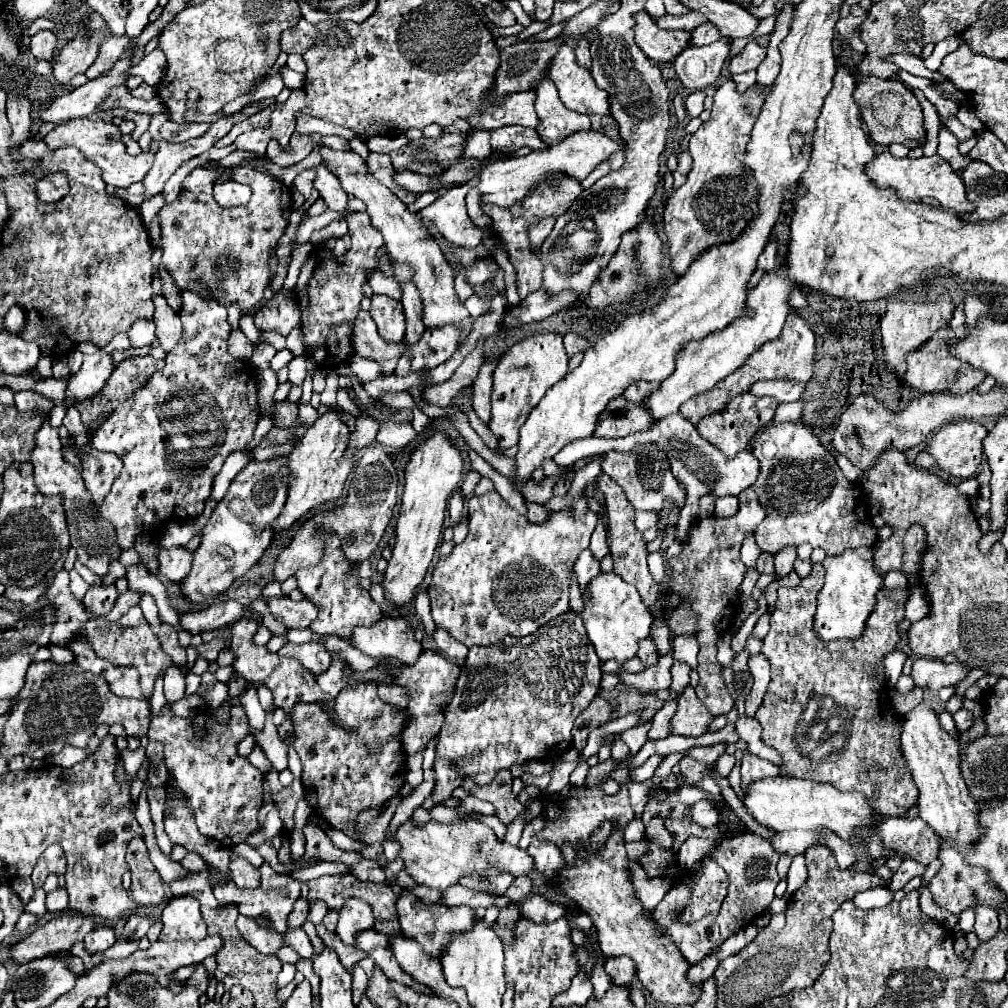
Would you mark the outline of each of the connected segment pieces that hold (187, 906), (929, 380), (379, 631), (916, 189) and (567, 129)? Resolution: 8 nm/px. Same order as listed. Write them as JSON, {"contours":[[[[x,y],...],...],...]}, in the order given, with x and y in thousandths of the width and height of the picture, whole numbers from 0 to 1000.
{"contours":[[[[192,888],[171,890],[161,904],[161,916],[161,934],[196,934],[204,930],[204,918],[198,906],[198,896]]],[[[938,322],[937,328],[931,326],[915,344],[911,344],[909,348],[903,348],[899,352],[901,366],[897,370],[897,382],[907,386],[907,388],[911,388],[911,390],[927,390],[927,392],[931,392],[931,390],[954,392],[958,388],[964,388],[978,374],[978,370],[962,364],[960,360],[956,360],[956,358],[952,358],[952,356],[948,356],[948,354],[944,354],[940,350],[940,340],[944,336],[954,334],[954,332],[956,332],[954,324],[944,326],[944,324]]],[[[379,612],[369,622],[351,622],[347,628],[347,640],[365,652],[391,652],[403,660],[411,658],[415,646],[419,646],[407,618],[389,612]]],[[[875,150],[863,162],[859,162],[857,172],[863,178],[867,178],[867,182],[873,182],[873,186],[885,188],[891,193],[891,197],[913,199],[923,195],[923,197],[929,197],[933,205],[937,207],[946,207],[950,211],[964,209],[964,201],[958,197],[958,188],[954,178],[942,168],[942,164],[933,154],[911,156],[911,158],[903,158],[903,156],[889,158],[883,154],[883,150]]],[[[534,78],[528,88],[532,92],[530,106],[532,106],[532,112],[536,118],[536,124],[532,126],[532,130],[542,144],[552,144],[560,136],[563,136],[571,130],[585,128],[583,114],[565,110],[558,104],[550,82],[546,82],[544,78]]]]}

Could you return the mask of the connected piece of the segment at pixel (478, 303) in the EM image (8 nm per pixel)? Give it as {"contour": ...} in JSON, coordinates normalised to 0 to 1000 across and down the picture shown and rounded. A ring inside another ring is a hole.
{"contour":[[[472,291],[462,299],[462,307],[466,309],[468,314],[474,314],[474,313],[482,311],[484,305],[486,305],[486,297],[478,297],[478,295],[472,293]]]}

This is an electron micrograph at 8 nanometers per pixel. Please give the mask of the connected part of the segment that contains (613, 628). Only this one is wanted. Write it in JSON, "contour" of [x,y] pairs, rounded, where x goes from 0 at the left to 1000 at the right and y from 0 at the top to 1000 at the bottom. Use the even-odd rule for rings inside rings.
{"contour":[[[609,566],[595,568],[581,580],[577,594],[579,594],[579,604],[575,612],[579,616],[583,634],[587,636],[595,656],[627,654],[633,646],[633,636],[645,630],[645,620],[647,620],[647,610],[641,606],[641,600],[637,598],[631,582],[621,578]]]}

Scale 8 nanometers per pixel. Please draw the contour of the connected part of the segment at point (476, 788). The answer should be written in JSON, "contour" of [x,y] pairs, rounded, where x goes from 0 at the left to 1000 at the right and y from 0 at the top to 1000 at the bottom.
{"contour":[[[496,765],[494,773],[490,773],[486,779],[470,779],[462,773],[460,777],[462,783],[466,783],[474,793],[486,795],[492,801],[492,809],[496,811],[496,814],[500,814],[502,818],[520,805],[520,801],[514,797],[512,789],[508,787],[508,767],[506,765]]]}

